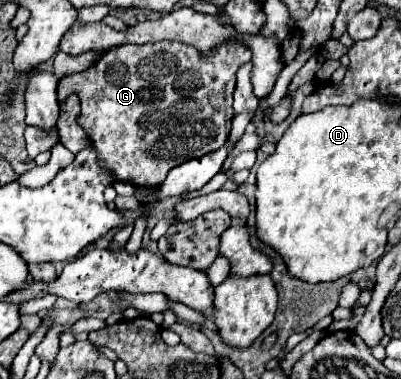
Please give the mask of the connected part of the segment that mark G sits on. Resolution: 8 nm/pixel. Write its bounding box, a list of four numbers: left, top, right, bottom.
[59,41,252,187]

